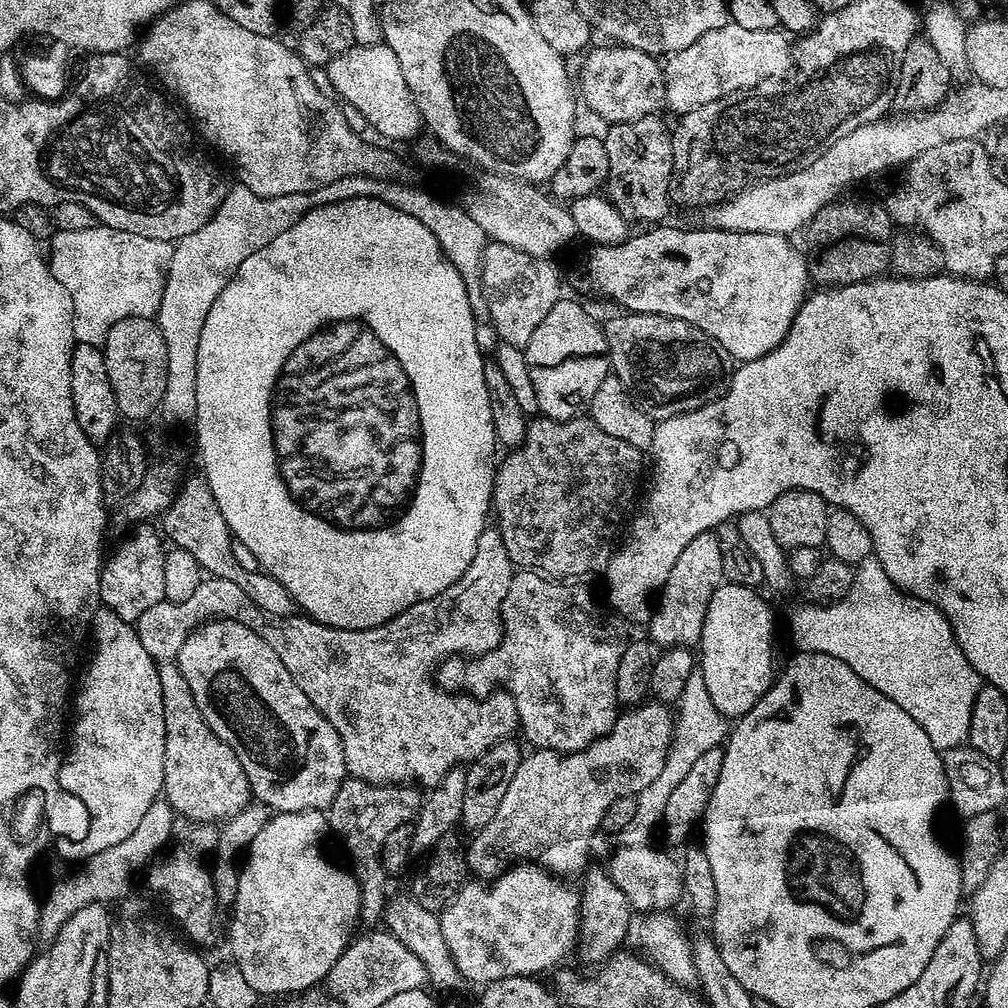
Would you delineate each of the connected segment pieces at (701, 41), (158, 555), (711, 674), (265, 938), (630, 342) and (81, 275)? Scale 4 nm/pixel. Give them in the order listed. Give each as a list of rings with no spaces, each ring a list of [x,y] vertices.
[[[729,22],[722,25],[720,29],[710,30],[709,33],[702,34],[687,48],[669,55],[663,61],[662,67],[665,88],[664,103],[669,109],[672,107],[676,114],[683,114],[694,110],[700,104],[743,93],[740,92],[743,88],[754,87],[763,76],[782,75],[787,68],[793,67],[792,49],[789,37],[783,31],[746,30],[743,26]]]
[[[140,526],[136,533],[113,554],[103,561],[100,570],[100,603],[114,610],[118,618],[134,622],[150,606],[158,606],[164,598],[164,576],[162,562],[166,551],[161,533],[152,528]]]
[[[723,583],[708,603],[706,622],[698,645],[698,671],[704,675],[706,690],[710,690],[710,702],[725,718],[745,716],[749,710],[766,694],[778,672],[776,664],[776,624],[772,621],[772,608],[760,597],[754,588],[741,584]]]
[[[323,811],[282,812],[268,819],[246,849],[244,869],[240,868],[237,875],[237,898],[230,908],[232,925],[229,928],[227,925],[226,940],[228,936],[232,943],[231,959],[261,997],[284,998],[317,987],[348,947],[348,927],[352,920],[361,919],[360,887],[356,877],[347,867],[331,864],[320,853],[320,843],[324,832],[328,831]]]
[[[628,312],[603,321],[611,371],[627,384],[632,399],[653,421],[704,408],[732,383],[734,359],[698,326],[654,313]]]
[[[93,224],[83,230],[55,229],[51,238],[48,261],[51,273],[65,287],[73,303],[71,322],[73,339],[84,345],[103,347],[110,326],[122,318],[146,317],[153,319],[161,306],[162,292],[170,259],[173,258],[173,243],[169,240],[147,238],[126,230],[116,230],[101,224]]]

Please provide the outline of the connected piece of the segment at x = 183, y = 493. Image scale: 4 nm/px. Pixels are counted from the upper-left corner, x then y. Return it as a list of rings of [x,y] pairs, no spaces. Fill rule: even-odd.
[[[196,474],[196,476],[190,477],[188,485],[185,488],[183,485],[177,491],[175,498],[172,499],[172,504],[162,513],[163,520],[163,535],[165,537],[172,536],[171,543],[175,547],[190,550],[190,554],[194,554],[194,558],[198,558],[201,569],[209,577],[217,576],[226,578],[226,582],[235,582],[250,598],[250,602],[254,602],[266,614],[290,616],[297,611],[298,605],[293,600],[290,590],[286,590],[286,586],[282,586],[282,582],[278,582],[278,578],[268,575],[263,570],[251,572],[242,570],[242,566],[238,566],[232,545],[234,537],[228,531],[226,518],[222,518],[222,510],[218,510],[218,502],[214,502],[214,494],[203,475]]]

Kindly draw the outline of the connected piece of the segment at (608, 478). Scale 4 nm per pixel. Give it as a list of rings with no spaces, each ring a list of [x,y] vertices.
[[[584,414],[575,416],[573,420],[552,420],[546,415],[541,415],[539,419],[529,419],[526,438],[518,448],[507,453],[508,457],[501,464],[499,461],[494,472],[491,507],[502,542],[513,565],[535,570],[549,578],[603,573],[612,561],[612,539],[620,523],[629,519],[637,503],[636,487],[640,484],[644,460],[646,464],[645,453],[630,446],[630,442],[621,442],[606,434],[602,426]]]

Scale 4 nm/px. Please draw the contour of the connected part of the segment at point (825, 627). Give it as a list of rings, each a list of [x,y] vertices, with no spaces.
[[[875,554],[868,557],[856,568],[854,586],[850,586],[850,594],[836,604],[818,604],[807,602],[796,608],[788,616],[788,624],[792,627],[792,640],[802,652],[830,654],[834,658],[842,658],[858,678],[862,678],[874,690],[886,694],[922,730],[926,730],[930,742],[941,750],[958,748],[967,741],[970,730],[970,714],[974,710],[974,698],[982,686],[980,673],[970,666],[966,654],[958,646],[952,633],[952,627],[940,609],[921,600],[919,595],[909,594],[898,587],[882,570],[882,562],[878,562]]]

